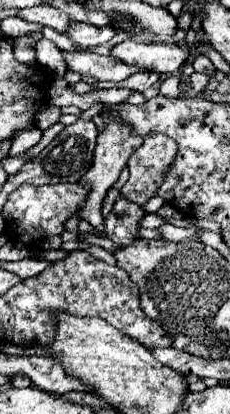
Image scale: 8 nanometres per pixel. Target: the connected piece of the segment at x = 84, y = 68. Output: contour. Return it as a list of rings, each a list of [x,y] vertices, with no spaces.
[[[67,53],[65,55],[65,63],[69,69],[79,71],[81,75],[91,75],[99,81],[123,81],[127,77],[131,77],[133,73],[139,73],[141,67],[129,67],[125,63],[121,63],[119,59],[113,57],[101,57],[97,53]]]

